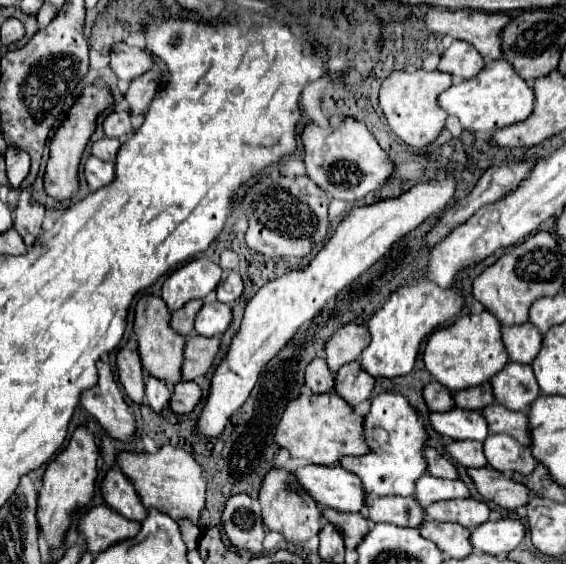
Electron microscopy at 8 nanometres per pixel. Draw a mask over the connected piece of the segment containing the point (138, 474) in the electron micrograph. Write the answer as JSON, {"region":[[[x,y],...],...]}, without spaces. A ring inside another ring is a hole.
{"region":[[[163,445],[159,453],[119,453],[117,457],[119,469],[135,483],[135,489],[141,497],[141,503],[149,509],[157,509],[175,521],[189,519],[199,527],[201,511],[205,509],[205,477],[201,465],[187,451],[171,445]]]}

